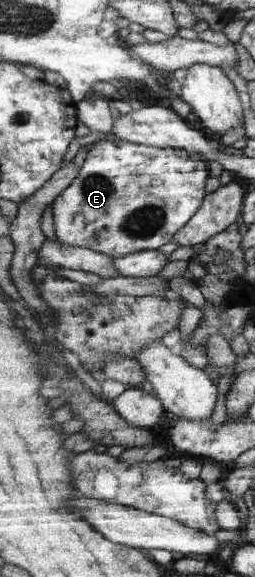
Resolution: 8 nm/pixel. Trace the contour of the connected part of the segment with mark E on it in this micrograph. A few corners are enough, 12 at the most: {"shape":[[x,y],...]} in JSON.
{"shape":[[99,140],[52,204],[55,238],[157,250],[201,209],[208,164]]}

